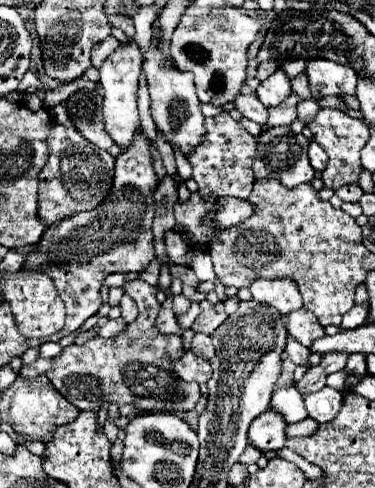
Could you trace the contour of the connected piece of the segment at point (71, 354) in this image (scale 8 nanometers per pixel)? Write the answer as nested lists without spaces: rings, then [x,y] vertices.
[[[129,280],[129,282],[123,284],[123,290],[125,290],[125,294],[129,294],[129,296],[139,304],[139,316],[137,316],[135,322],[127,324],[125,330],[123,330],[119,336],[109,338],[109,340],[105,340],[105,338],[101,338],[101,336],[95,336],[95,338],[87,340],[87,342],[81,344],[81,346],[79,346],[79,344],[69,344],[69,346],[63,348],[63,352],[61,352],[59,356],[55,356],[55,358],[51,358],[51,360],[39,358],[39,360],[35,360],[33,364],[23,366],[19,374],[25,376],[25,378],[33,378],[33,376],[45,374],[45,376],[51,380],[51,384],[53,384],[71,404],[75,404],[79,410],[89,410],[89,412],[95,412],[95,414],[101,410],[101,404],[103,404],[103,402],[119,404],[119,406],[131,404],[131,406],[137,406],[137,408],[145,410],[145,412],[177,412],[177,410],[189,412],[189,410],[193,410],[195,404],[197,404],[199,398],[201,398],[201,392],[195,388],[197,384],[195,384],[195,382],[185,382],[185,380],[181,380],[181,378],[177,378],[177,376],[165,376],[167,370],[171,370],[171,368],[167,368],[167,366],[161,364],[161,348],[175,348],[177,336],[175,336],[175,334],[165,336],[165,334],[161,334],[161,332],[157,332],[157,330],[153,328],[155,316],[157,316],[157,312],[159,312],[159,304],[157,304],[157,300],[155,300],[157,288],[155,288],[155,286],[149,286],[149,284],[143,282],[143,280]]]

